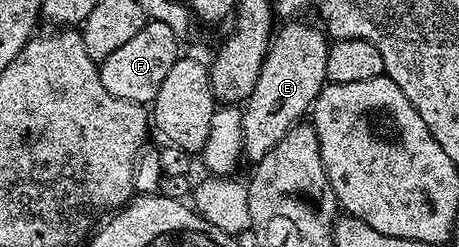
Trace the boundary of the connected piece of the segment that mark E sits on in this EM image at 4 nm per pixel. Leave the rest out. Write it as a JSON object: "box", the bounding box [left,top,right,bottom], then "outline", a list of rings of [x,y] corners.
{"box":[241,20,331,163],"outline":[[[293,20],[276,31],[270,48],[265,53],[263,68],[251,96],[245,99],[241,112],[243,120],[243,154],[250,163],[257,163],[291,132],[291,128],[310,113],[314,100],[327,84],[327,52],[331,42],[320,25],[304,26]]]}

